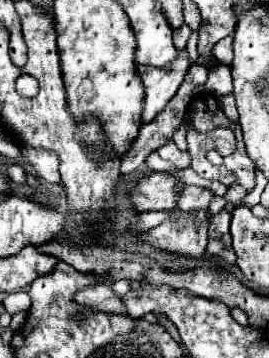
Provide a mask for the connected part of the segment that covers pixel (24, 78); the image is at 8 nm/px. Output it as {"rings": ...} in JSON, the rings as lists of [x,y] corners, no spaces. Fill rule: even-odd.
{"rings":[[[20,75],[20,79],[16,81],[16,91],[24,97],[34,97],[38,91],[38,83],[30,75]]]}

